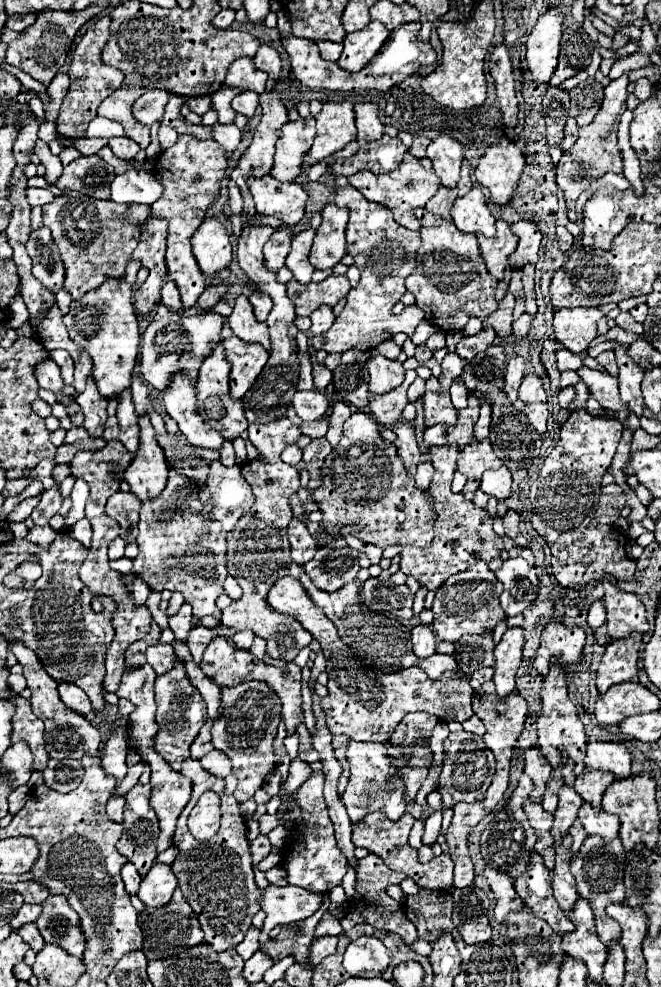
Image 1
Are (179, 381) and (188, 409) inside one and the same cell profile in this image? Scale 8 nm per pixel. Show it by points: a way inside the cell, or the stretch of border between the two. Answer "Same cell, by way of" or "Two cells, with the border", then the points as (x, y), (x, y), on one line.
Same cell, by way of (187, 395)

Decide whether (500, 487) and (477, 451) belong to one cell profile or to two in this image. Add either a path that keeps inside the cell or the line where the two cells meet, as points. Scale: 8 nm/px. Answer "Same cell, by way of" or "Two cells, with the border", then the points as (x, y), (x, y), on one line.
Two cells, with the border (480, 484), (481, 477), (484, 475), (484, 472), (487, 472), (488, 470), (500, 469), (503, 465)

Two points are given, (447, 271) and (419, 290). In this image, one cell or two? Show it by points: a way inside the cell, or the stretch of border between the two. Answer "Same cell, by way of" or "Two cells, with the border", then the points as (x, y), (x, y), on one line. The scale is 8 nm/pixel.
Same cell, by way of (428, 286)

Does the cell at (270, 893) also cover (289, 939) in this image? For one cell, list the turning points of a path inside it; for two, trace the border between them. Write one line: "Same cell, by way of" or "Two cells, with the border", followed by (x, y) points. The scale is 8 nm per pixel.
Two cells, with the border (283, 925), (290, 925), (291, 923), (305, 920), (312, 916), (314, 912), (317, 912), (321, 906), (321, 896), (319, 893)

